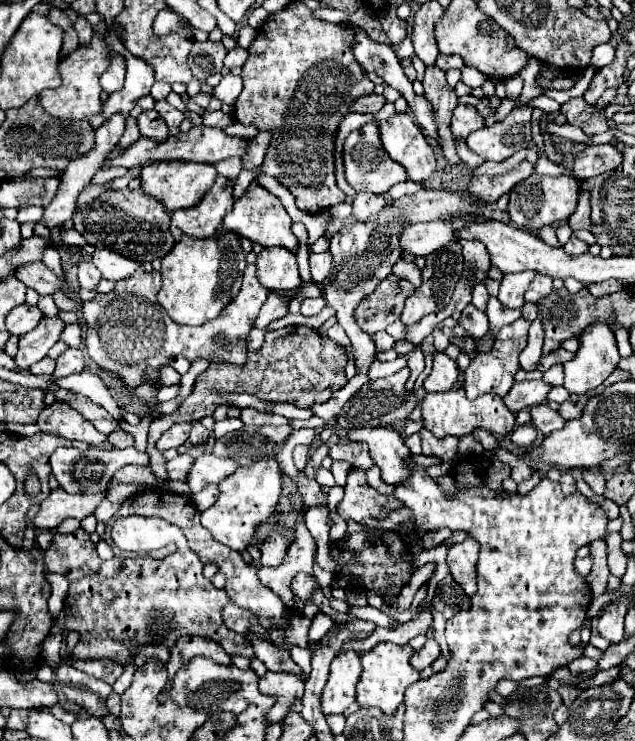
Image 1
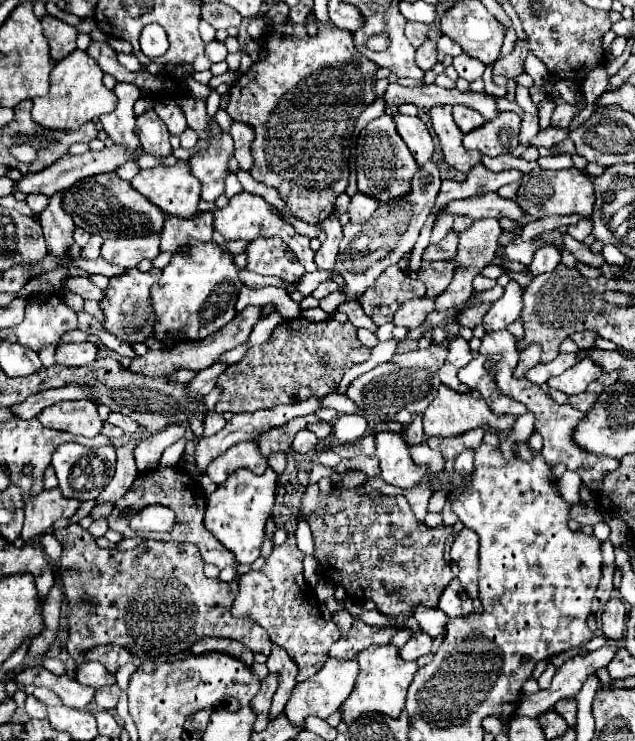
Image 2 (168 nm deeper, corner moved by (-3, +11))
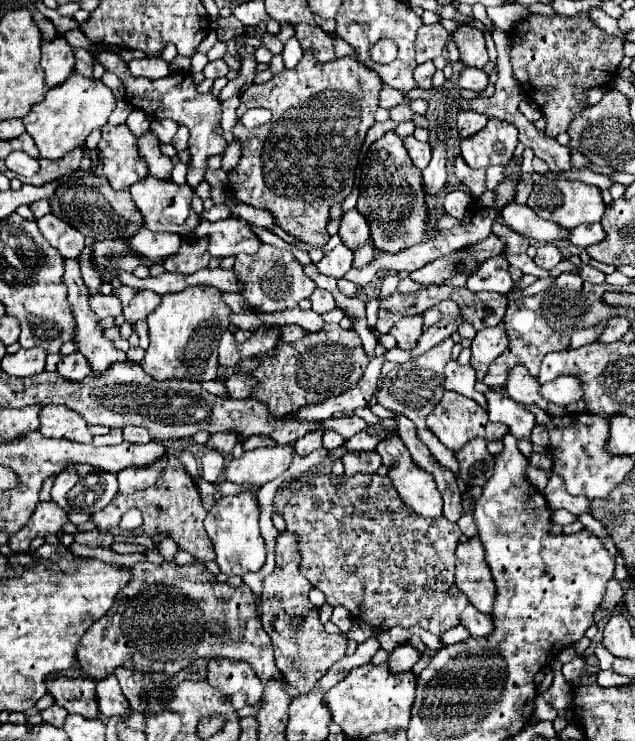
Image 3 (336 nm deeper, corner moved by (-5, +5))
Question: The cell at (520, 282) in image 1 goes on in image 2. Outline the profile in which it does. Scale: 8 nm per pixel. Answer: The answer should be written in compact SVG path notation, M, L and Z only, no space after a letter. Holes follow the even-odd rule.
M511 278L509 284L505 286L505 294L497 302L493 302L491 310L485 314L483 318L485 330L507 328L507 324L511 324L521 314L521 296L523 296L523 288L519 286L517 280Z

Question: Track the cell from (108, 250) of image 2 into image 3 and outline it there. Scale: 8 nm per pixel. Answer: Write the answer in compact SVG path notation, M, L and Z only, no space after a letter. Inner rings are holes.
M139 230L137 234L131 236L131 248L151 260L173 256L179 250L179 246L181 246L179 234L159 234L151 230Z

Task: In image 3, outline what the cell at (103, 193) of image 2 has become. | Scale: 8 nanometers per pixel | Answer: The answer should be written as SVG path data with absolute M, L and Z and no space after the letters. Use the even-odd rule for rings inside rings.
M87 174L81 178L69 178L67 182L59 184L55 194L49 200L51 214L61 218L63 222L77 228L81 234L93 240L117 240L129 238L141 228L141 214L135 210L129 190L115 192L107 178Z

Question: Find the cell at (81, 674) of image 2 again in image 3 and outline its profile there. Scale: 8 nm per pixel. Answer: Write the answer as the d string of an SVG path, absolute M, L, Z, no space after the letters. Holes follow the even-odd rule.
M107 676L105 680L97 682L97 702L99 702L99 710L103 716L107 716L107 718L119 716L127 724L131 706L127 702L127 698L123 696L115 676Z

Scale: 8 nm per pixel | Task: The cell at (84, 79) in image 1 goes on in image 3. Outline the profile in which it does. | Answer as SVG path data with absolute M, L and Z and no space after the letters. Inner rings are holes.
M73 72L65 84L51 88L45 94L45 100L31 108L31 112L23 118L23 124L29 136L33 138L35 146L39 148L41 156L49 160L59 160L73 148L83 146L87 136L95 128L105 126L113 110L115 110L113 92L101 80L89 80L83 78L79 72Z

